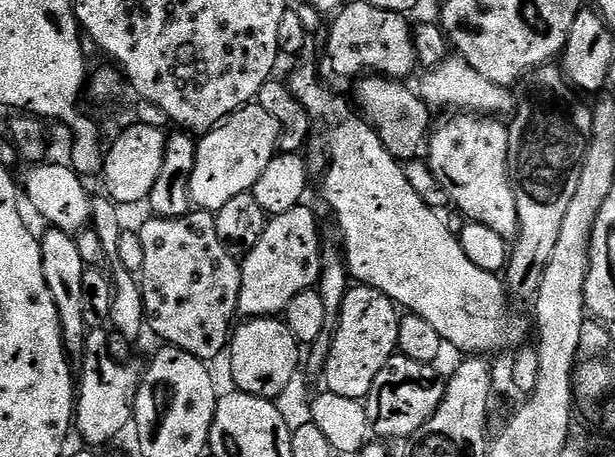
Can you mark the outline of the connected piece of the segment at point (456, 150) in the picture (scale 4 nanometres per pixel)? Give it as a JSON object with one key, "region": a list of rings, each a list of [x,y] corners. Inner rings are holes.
{"region":[[[457,113],[454,119],[449,119],[441,128],[432,132],[431,138],[427,143],[427,155],[429,151],[429,167],[433,170],[435,178],[441,182],[441,187],[447,194],[453,198],[453,203],[466,216],[468,222],[478,223],[479,225],[487,225],[487,229],[495,229],[495,233],[499,233],[499,237],[503,237],[507,241],[516,240],[519,229],[519,209],[515,205],[515,193],[513,192],[513,182],[509,180],[509,128],[500,118],[490,117],[480,113]]]}

